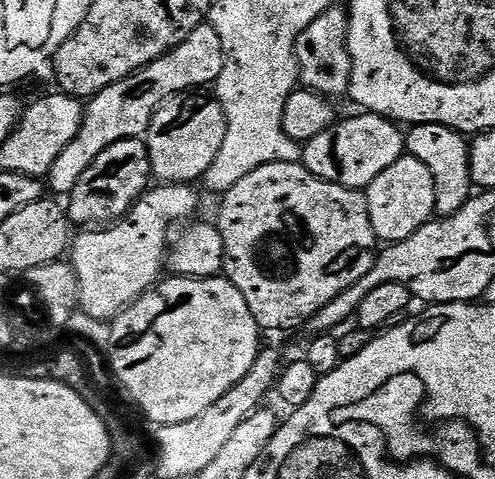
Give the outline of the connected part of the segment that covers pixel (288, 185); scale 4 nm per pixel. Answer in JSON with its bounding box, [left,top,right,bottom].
[215,163,379,332]

